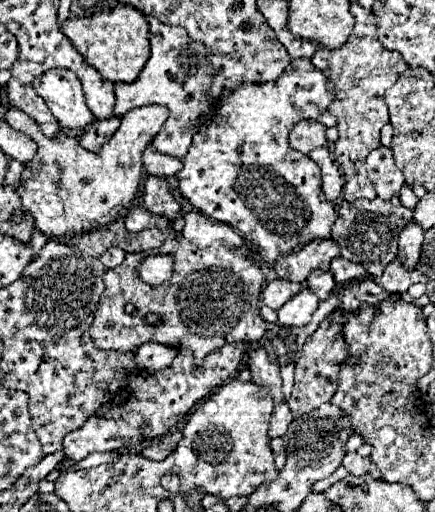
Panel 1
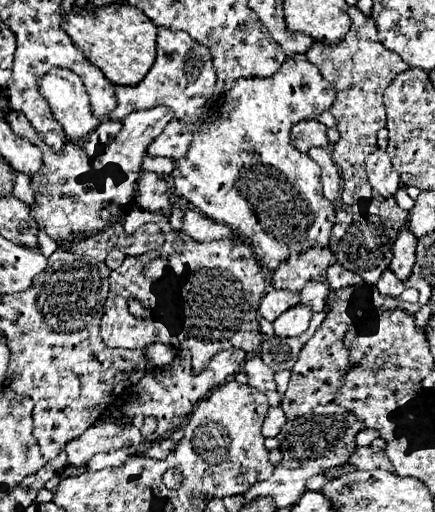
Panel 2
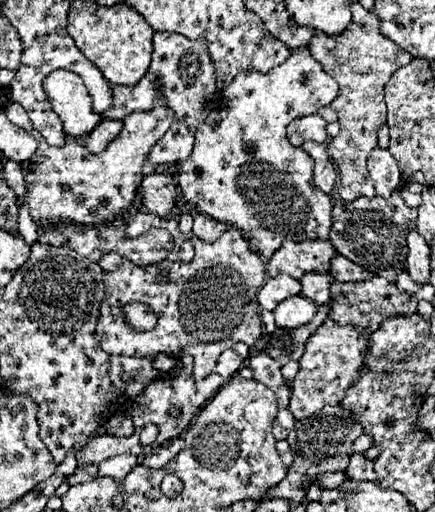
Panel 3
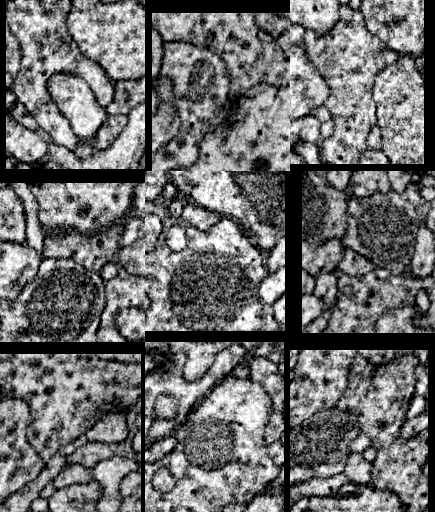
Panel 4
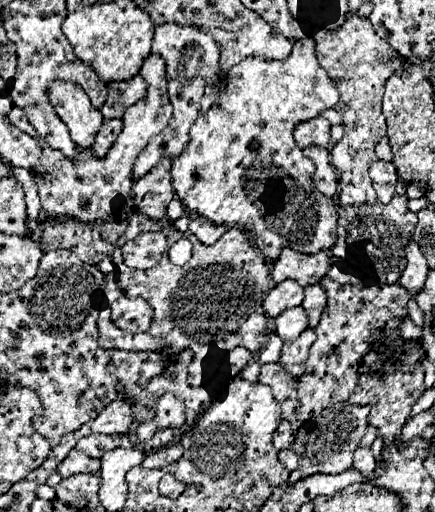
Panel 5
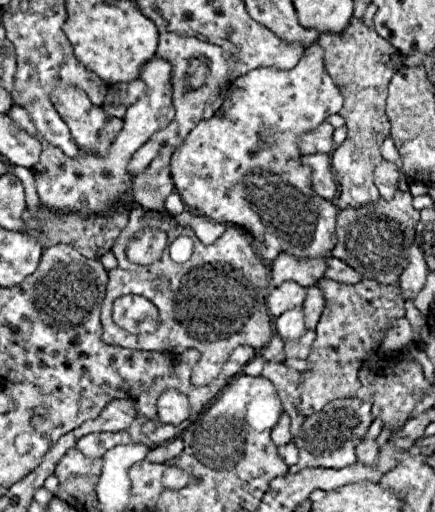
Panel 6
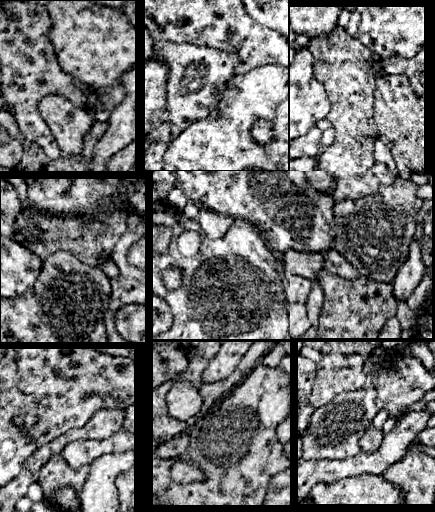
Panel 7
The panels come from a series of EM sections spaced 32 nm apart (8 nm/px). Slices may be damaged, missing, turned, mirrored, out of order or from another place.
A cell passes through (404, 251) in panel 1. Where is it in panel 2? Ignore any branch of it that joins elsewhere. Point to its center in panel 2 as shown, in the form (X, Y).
(404, 249)

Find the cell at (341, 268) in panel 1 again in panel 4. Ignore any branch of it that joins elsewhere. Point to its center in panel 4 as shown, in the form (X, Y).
(354, 265)

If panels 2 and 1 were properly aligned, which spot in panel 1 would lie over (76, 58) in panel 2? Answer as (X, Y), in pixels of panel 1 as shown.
(74, 59)

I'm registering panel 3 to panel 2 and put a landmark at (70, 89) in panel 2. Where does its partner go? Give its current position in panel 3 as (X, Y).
(71, 87)

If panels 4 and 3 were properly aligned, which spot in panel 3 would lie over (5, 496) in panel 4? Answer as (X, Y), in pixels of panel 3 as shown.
(21, 495)

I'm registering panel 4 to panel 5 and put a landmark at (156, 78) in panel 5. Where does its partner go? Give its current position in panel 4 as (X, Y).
(166, 94)

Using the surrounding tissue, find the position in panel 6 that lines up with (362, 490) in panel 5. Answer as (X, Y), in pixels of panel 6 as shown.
(366, 485)

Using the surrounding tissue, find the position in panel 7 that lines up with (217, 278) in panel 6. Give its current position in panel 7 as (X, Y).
(231, 271)

